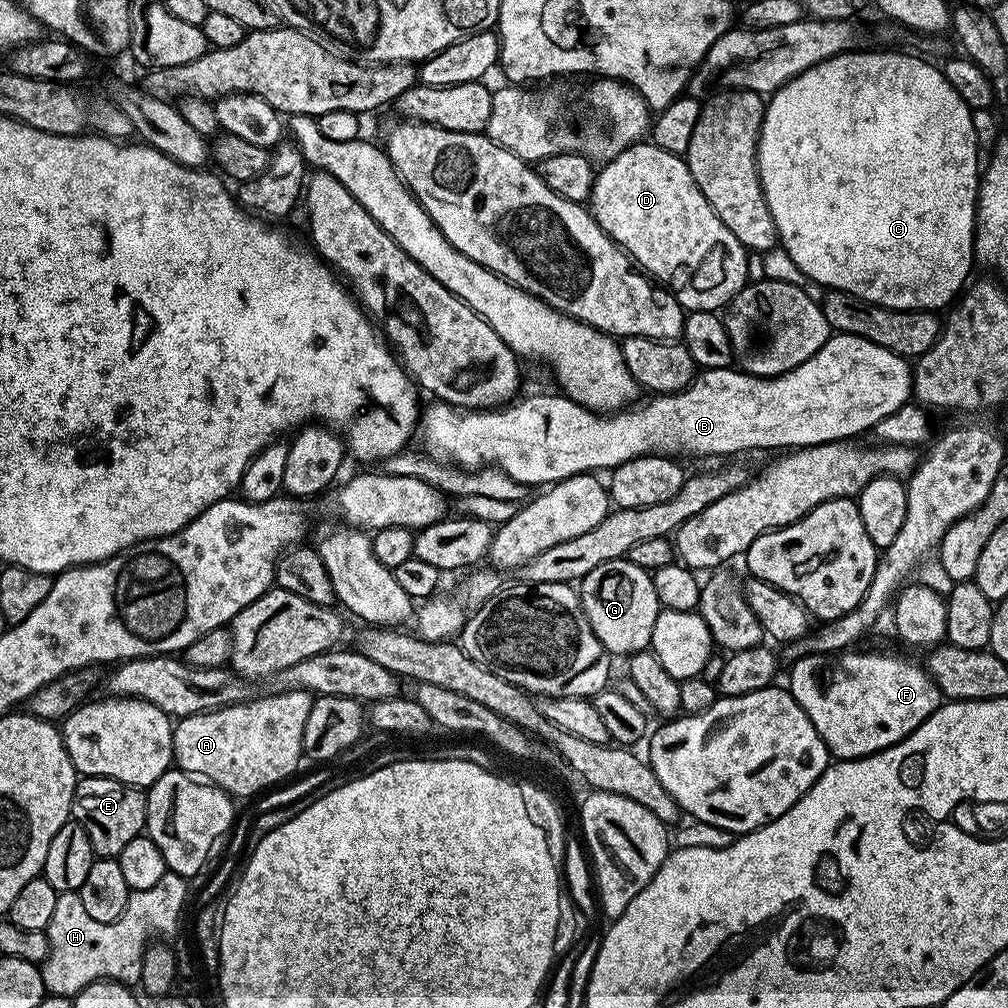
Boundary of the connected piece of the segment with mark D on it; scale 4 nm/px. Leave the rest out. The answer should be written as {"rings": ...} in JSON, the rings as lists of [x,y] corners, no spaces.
{"rings":[[[651,142],[631,144],[597,171],[586,204],[600,229],[653,281],[667,288],[681,309],[716,312],[728,305],[749,283],[748,249],[722,226],[722,218],[714,214],[702,190],[698,190],[698,182],[694,182],[694,174],[690,174],[684,156],[676,156]]]}

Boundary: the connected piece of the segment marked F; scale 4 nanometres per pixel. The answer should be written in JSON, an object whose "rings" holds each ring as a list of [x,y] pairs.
{"rings":[[[860,650],[839,654],[813,651],[813,656],[804,656],[793,662],[792,673],[786,681],[788,691],[798,706],[802,706],[806,718],[814,722],[814,730],[818,730],[822,742],[837,761],[860,760],[884,748],[893,748],[914,729],[922,726],[930,714],[939,710],[942,703],[938,686],[923,663],[915,664],[904,656],[891,656],[888,652],[856,651]]]}

